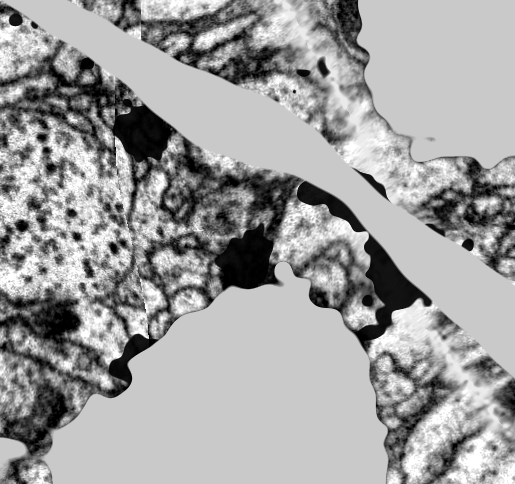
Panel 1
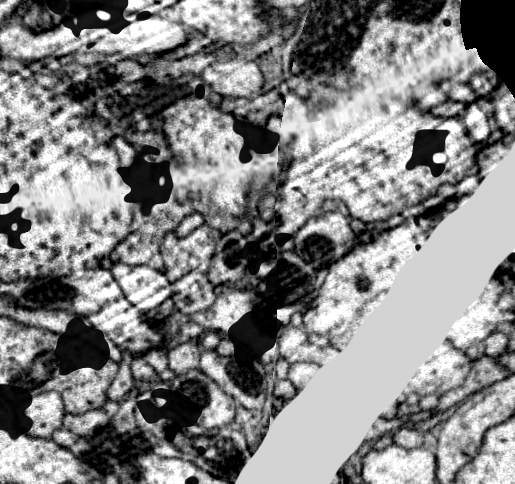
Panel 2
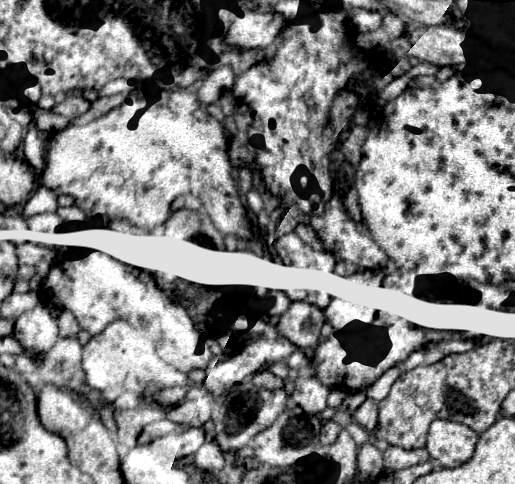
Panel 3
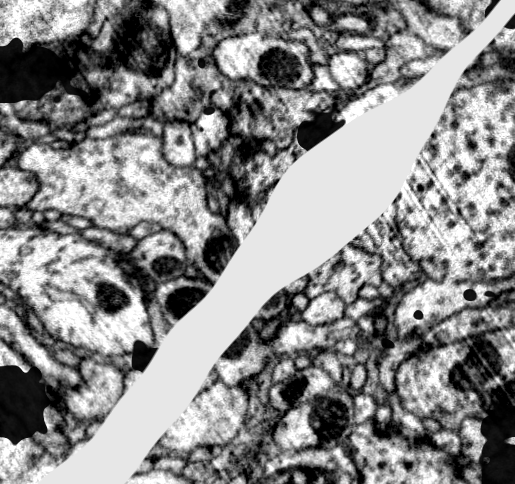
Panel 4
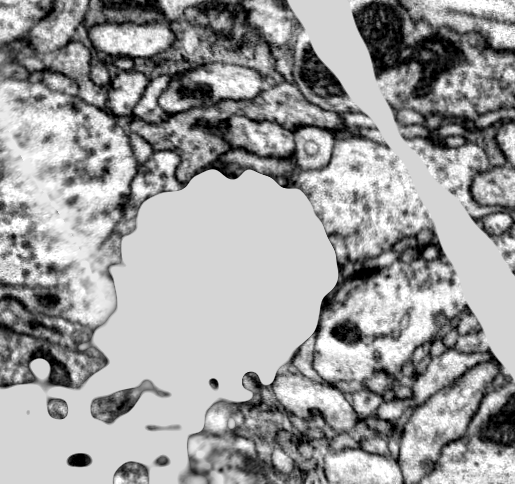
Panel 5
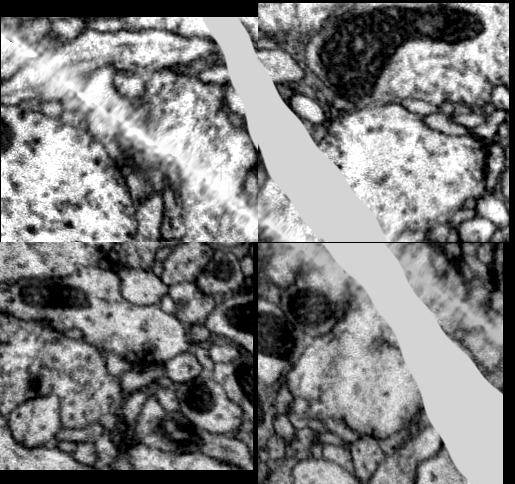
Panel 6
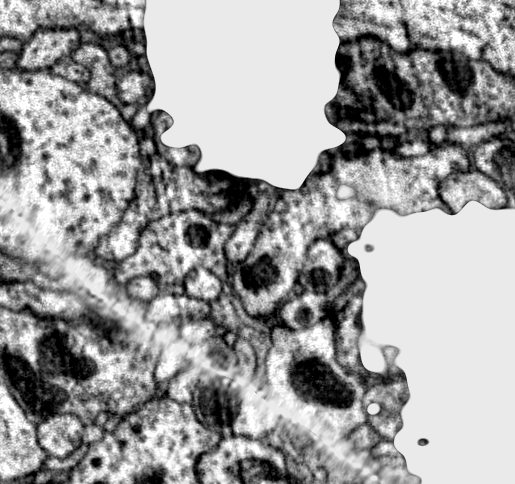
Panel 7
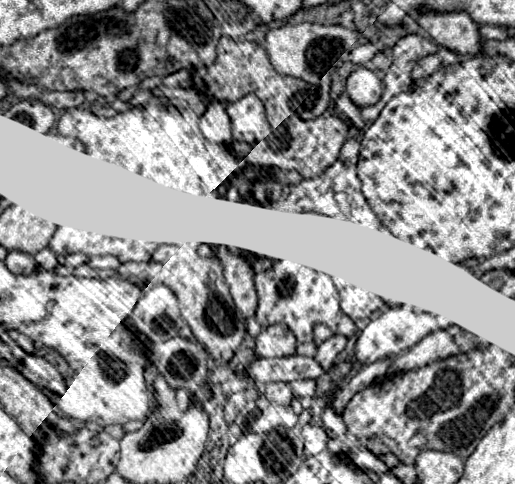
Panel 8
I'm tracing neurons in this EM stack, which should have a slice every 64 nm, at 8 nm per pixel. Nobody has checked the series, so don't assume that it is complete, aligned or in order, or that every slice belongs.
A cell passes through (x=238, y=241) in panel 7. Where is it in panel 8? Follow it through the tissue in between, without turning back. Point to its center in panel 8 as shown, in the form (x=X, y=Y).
(x=237, y=272)

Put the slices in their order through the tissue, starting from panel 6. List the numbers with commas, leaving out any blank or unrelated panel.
6, 3, 2, 1, 5, 4, 8, 7

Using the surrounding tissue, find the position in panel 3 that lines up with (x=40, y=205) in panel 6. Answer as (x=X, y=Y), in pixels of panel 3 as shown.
(x=453, y=166)

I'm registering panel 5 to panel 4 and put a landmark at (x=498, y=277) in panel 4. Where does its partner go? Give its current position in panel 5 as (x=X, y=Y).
(x=21, y=281)

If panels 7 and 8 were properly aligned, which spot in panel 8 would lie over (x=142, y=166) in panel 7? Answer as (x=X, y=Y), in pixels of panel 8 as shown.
(x=355, y=173)

